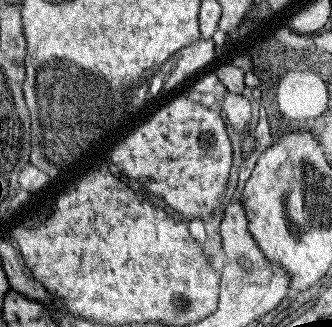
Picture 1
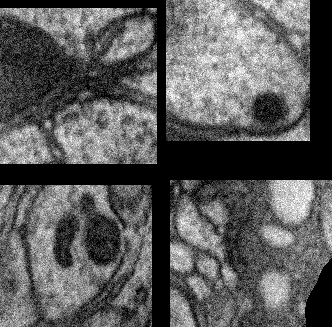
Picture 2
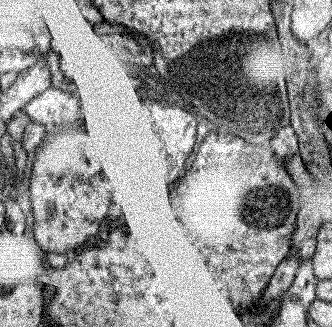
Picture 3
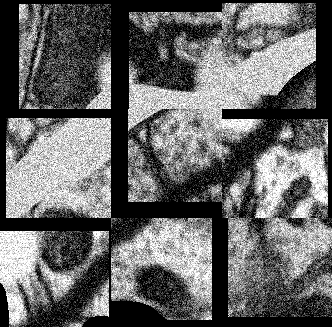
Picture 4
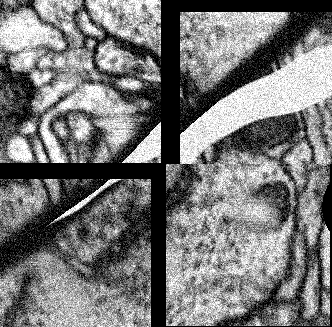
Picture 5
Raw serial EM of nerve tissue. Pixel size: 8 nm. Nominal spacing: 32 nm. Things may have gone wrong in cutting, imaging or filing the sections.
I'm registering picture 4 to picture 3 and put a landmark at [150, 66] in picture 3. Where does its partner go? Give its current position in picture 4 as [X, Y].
[177, 60]

